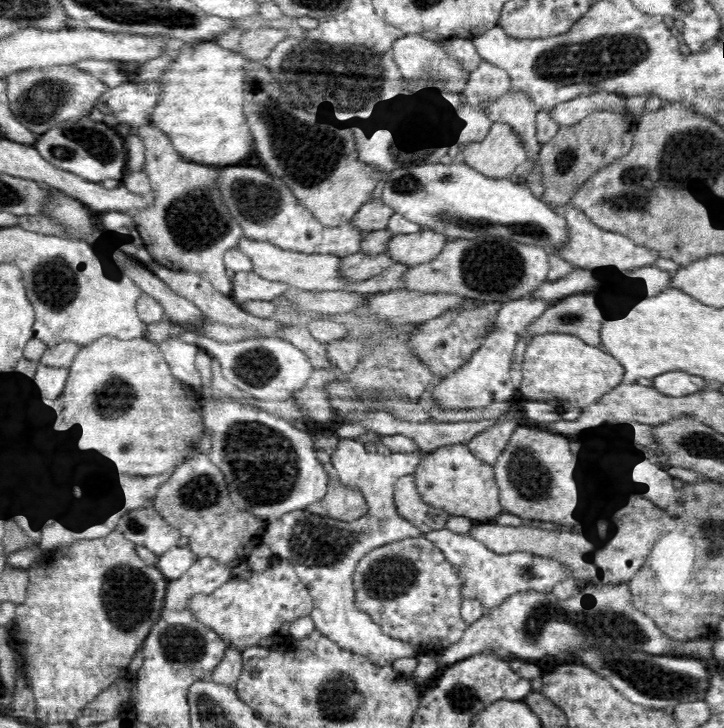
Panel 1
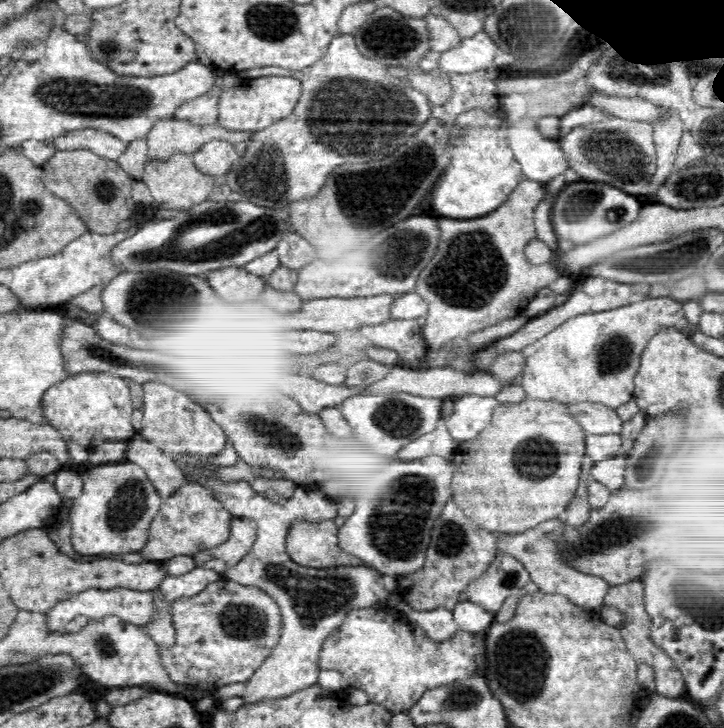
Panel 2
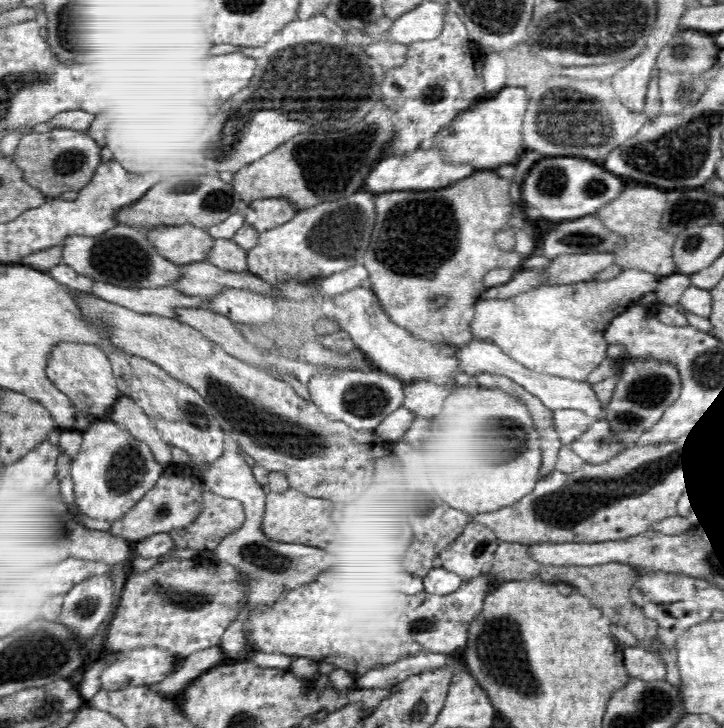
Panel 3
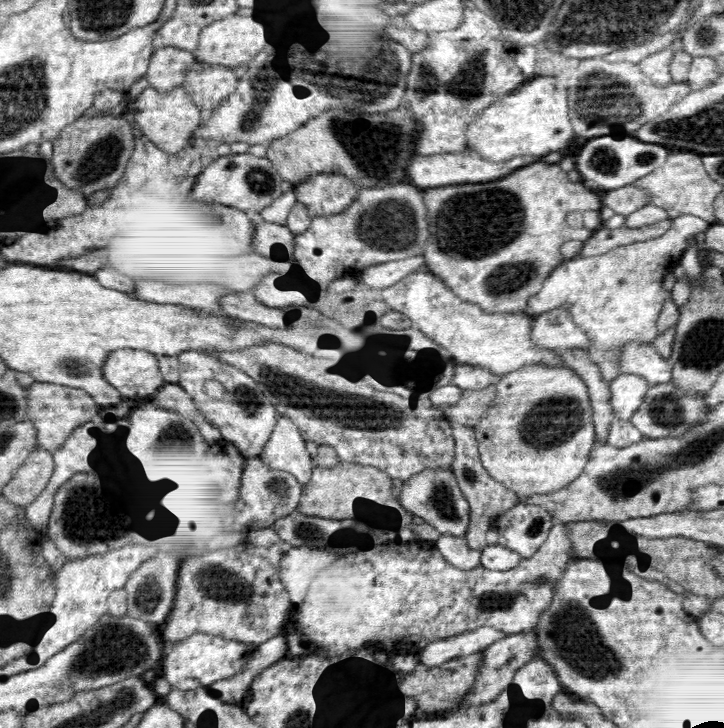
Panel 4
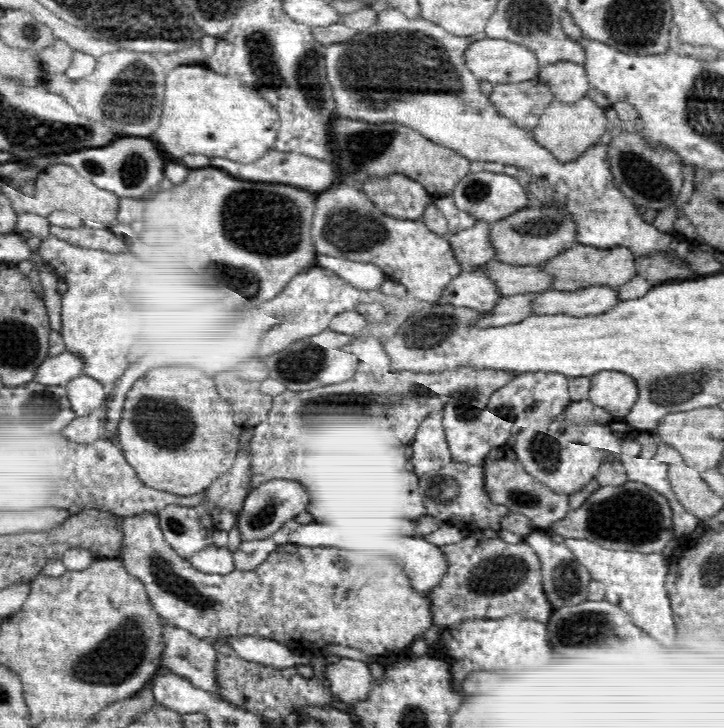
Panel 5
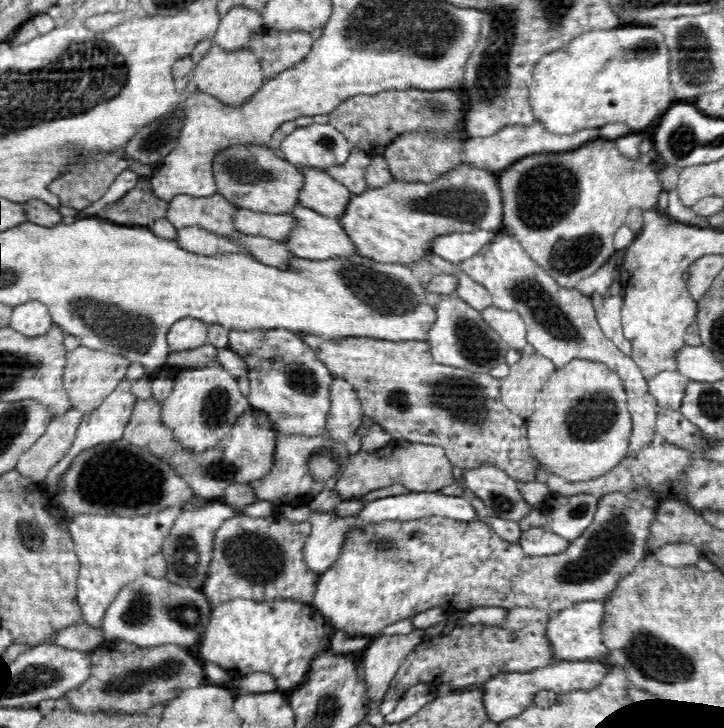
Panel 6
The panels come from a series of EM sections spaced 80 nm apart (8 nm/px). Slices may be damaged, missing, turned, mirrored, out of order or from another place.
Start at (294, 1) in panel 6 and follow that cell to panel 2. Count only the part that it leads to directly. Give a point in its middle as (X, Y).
(255, 103)

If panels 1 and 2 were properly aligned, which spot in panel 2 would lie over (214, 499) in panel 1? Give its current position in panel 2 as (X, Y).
(441, 553)

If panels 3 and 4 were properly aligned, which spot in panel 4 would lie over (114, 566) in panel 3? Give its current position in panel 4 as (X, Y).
(170, 555)

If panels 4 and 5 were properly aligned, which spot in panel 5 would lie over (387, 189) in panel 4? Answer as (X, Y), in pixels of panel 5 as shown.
(347, 190)

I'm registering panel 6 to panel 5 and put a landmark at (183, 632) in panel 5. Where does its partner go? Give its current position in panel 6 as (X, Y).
(571, 614)

